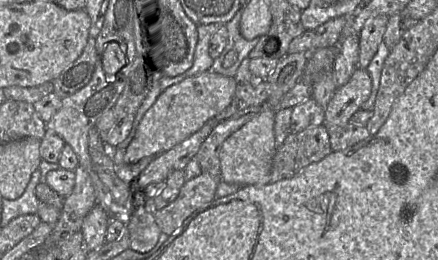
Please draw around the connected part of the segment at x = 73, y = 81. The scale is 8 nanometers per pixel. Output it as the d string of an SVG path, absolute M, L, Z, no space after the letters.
M89 37L80 56L52 81L54 93L61 99L75 93L91 79L97 60L95 40Z

